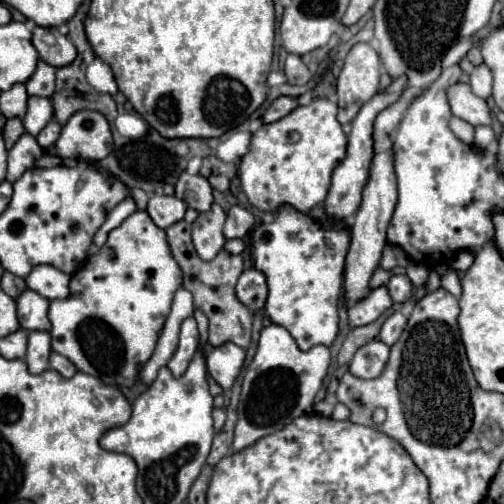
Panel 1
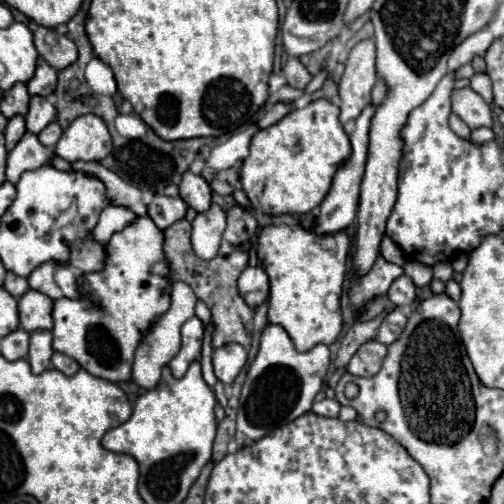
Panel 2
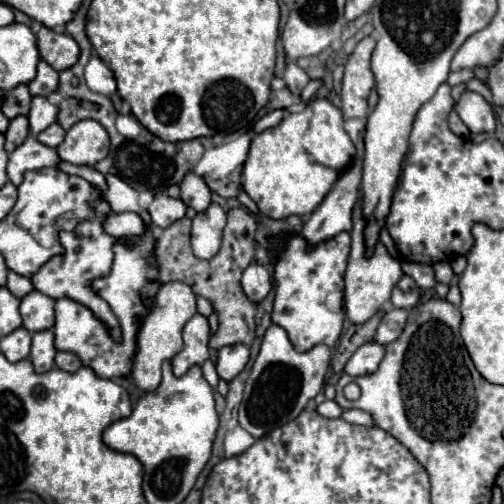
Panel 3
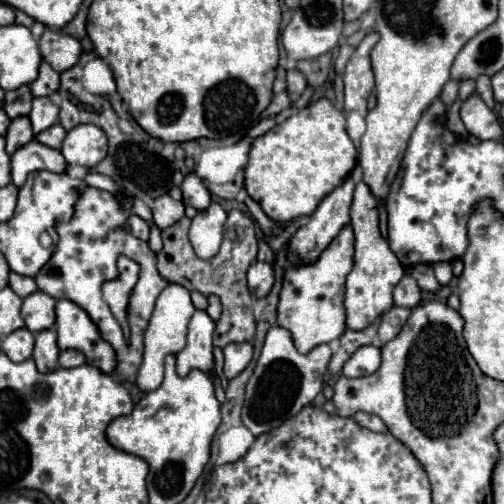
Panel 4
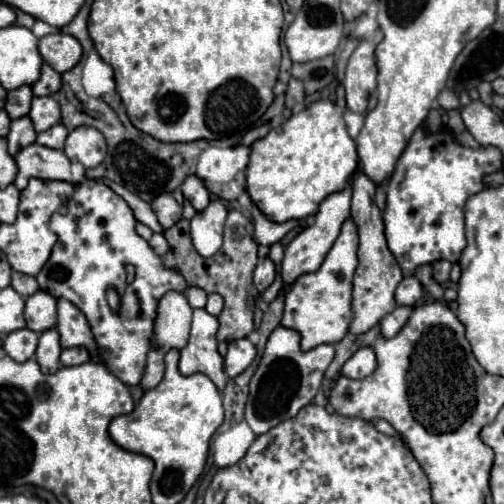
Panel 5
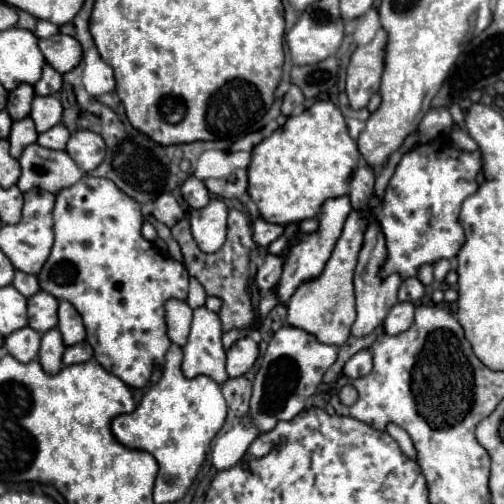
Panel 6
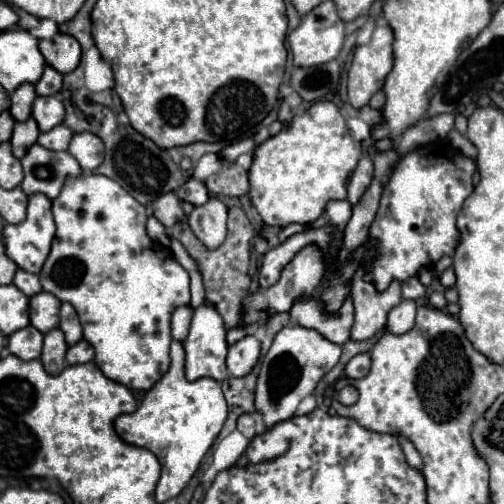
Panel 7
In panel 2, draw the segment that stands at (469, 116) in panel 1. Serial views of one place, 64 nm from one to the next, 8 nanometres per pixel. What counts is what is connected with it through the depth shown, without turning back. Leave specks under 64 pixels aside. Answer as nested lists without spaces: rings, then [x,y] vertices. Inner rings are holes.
[[[462,88],[452,92],[452,112],[458,114],[470,126],[470,130],[492,126],[490,106],[472,88]]]

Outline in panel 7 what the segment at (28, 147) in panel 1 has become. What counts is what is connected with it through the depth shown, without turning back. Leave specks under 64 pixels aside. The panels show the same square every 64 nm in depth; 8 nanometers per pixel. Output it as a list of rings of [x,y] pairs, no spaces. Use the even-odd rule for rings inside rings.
[[[34,144],[26,156],[22,158],[24,166],[24,182],[20,184],[22,190],[32,194],[44,194],[54,200],[68,176],[78,176],[82,170],[74,156],[68,152],[54,152],[40,144]]]

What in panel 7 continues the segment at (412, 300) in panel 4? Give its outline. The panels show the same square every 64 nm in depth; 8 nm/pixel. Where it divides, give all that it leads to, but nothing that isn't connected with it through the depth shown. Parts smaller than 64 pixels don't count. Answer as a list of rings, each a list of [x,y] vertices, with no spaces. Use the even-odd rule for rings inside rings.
[[[414,276],[412,280],[406,280],[404,284],[402,284],[402,296],[404,298],[408,298],[408,300],[418,300],[418,298],[422,298],[426,294],[426,288],[420,284],[420,280]]]

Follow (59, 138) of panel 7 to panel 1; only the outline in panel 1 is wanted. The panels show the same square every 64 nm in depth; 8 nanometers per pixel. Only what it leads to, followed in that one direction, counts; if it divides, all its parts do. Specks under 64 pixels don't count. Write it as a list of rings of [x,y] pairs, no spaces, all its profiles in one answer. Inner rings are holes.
[[[50,120],[50,122],[46,124],[46,128],[36,136],[36,138],[38,138],[38,144],[40,144],[42,148],[54,146],[56,140],[58,140],[58,136],[60,136],[60,128],[62,128],[62,126],[60,126],[56,120]]]

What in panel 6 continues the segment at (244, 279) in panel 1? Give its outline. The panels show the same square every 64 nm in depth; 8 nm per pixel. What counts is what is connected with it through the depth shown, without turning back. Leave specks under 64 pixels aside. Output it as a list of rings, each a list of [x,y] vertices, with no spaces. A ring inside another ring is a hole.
[[[266,254],[264,264],[258,268],[258,274],[256,274],[256,284],[258,284],[258,288],[260,288],[262,294],[270,292],[276,286],[278,276],[282,272],[282,264],[284,264],[284,256]]]

